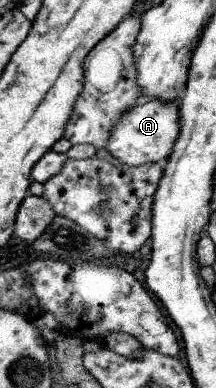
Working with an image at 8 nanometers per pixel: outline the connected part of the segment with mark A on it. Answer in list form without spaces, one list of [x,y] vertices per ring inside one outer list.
[[[178,98],[169,103],[162,99],[149,99],[136,104],[113,127],[106,152],[117,163],[129,167],[160,164],[163,168],[179,135],[179,104]]]

